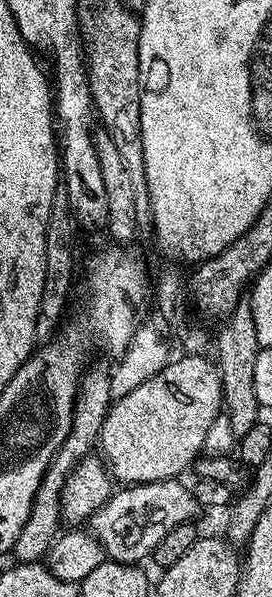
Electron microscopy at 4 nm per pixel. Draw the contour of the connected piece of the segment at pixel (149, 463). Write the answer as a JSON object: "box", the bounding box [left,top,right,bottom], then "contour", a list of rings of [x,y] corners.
{"box":[99,353,225,484],"contour":[[[185,353],[182,356],[182,359],[167,364],[165,368],[162,366],[143,385],[110,406],[101,426],[99,451],[101,447],[100,454],[107,470],[118,484],[159,482],[184,476],[184,471],[188,467],[190,470],[205,451],[207,429],[211,429],[211,421],[215,421],[215,417],[223,411],[225,387],[221,384],[221,369],[205,355]]]}

